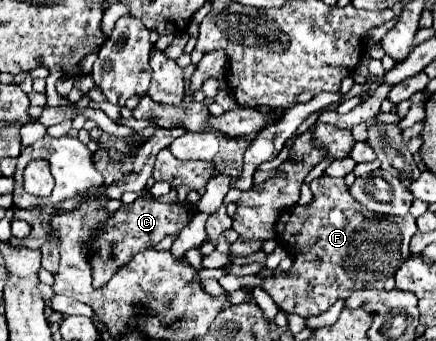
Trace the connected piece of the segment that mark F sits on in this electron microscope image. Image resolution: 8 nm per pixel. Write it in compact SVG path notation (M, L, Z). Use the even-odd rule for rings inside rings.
M319 177L311 181L313 189L313 201L307 205L291 205L279 213L279 219L275 223L277 239L283 237L285 249L301 249L293 257L293 269L282 274L266 277L263 289L273 297L273 301L287 313L295 313L301 317L313 317L323 311L327 311L337 299L347 299L357 289L381 289L383 283L397 273L401 263L409 257L409 241L417 231L415 219L411 215L399 217L399 215L385 215L385 213L373 213L365 209L361 203L357 203L349 191L343 179L337 177Z

